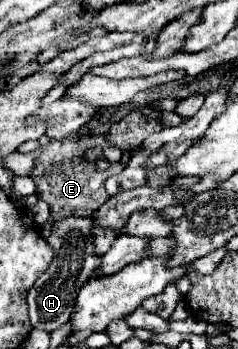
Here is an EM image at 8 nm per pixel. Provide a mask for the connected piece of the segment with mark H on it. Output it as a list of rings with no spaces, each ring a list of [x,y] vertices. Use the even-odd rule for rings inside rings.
[[[64,217],[60,221],[54,221],[50,237],[46,239],[46,243],[54,251],[54,261],[50,263],[46,273],[42,273],[36,279],[26,297],[30,323],[34,329],[44,329],[50,333],[62,327],[74,311],[74,303],[82,285],[98,277],[96,271],[100,269],[102,255],[94,251],[94,235],[92,235],[94,227],[96,225],[92,217]]]

